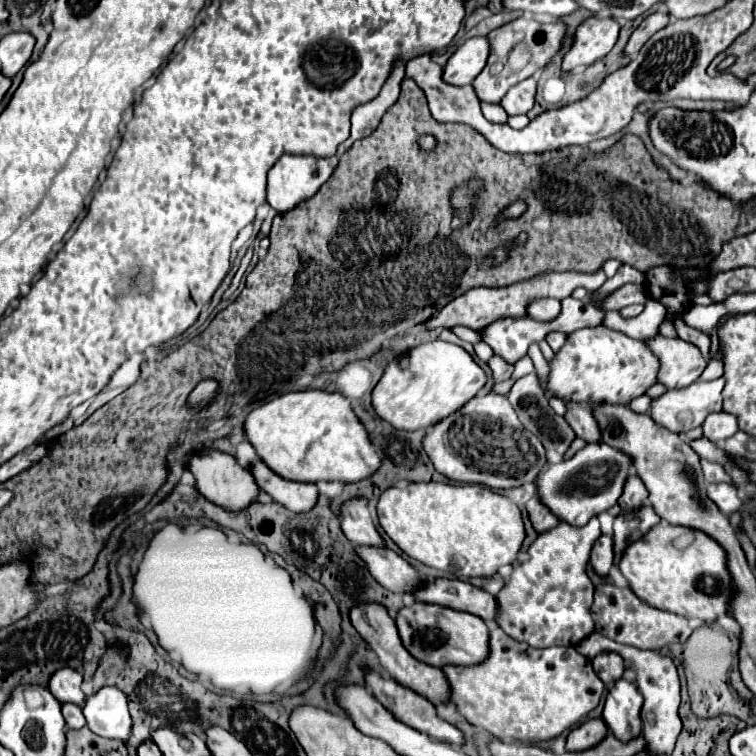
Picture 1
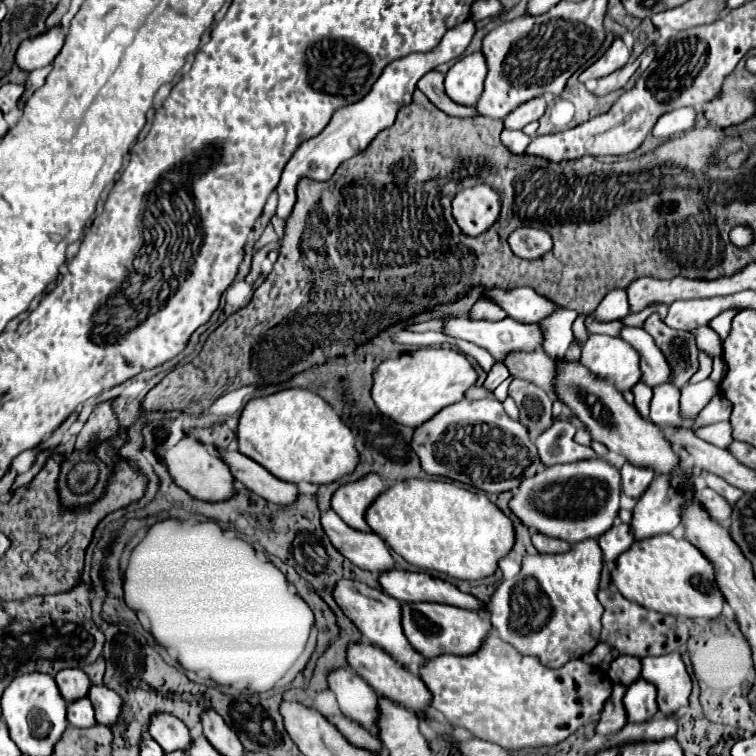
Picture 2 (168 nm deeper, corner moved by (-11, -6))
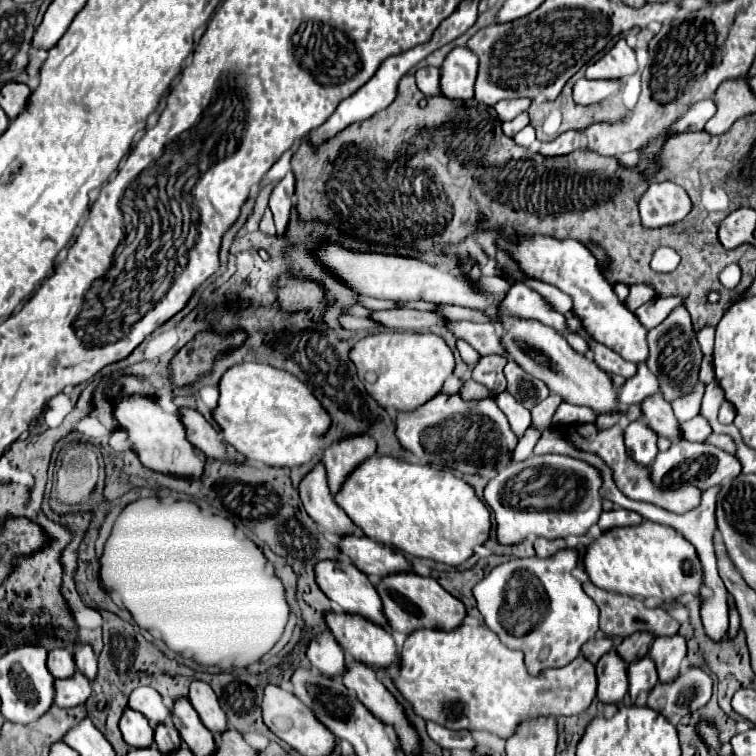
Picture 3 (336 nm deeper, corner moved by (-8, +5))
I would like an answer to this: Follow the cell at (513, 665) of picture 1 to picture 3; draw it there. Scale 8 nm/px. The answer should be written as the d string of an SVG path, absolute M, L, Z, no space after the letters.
M463 624L463 628L453 632L441 632L441 630L413 632L403 646L401 670L393 678L393 682L401 690L401 694L413 704L417 716L437 722L451 730L471 730L471 732L487 730L501 738L513 736L523 720L533 720L541 716L559 718L559 716L581 714L583 710L589 708L597 692L595 666L585 656L577 656L563 668L545 668L537 676L533 676L527 672L521 650L507 648L497 638L497 634L487 626L475 628L467 624Z

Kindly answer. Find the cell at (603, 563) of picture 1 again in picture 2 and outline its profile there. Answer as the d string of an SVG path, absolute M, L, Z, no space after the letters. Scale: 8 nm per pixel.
M618 523L618 525L610 527L604 535L600 535L598 543L600 543L600 549L604 553L604 561L612 567L616 563L616 557L620 553L624 553L634 543L634 535L632 535L630 525Z

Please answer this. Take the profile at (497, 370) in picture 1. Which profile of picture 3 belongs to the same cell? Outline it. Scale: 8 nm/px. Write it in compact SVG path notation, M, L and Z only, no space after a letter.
M481 356L471 378L475 382L483 384L489 392L499 394L505 390L505 376L503 376L505 364L507 364L507 360L503 356Z

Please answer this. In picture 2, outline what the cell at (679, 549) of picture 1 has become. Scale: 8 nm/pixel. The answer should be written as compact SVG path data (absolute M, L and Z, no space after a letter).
M670 533L632 543L632 547L616 559L610 581L628 601L666 615L714 619L722 613L724 605L724 597L714 583L714 569L710 561L690 541L674 539Z

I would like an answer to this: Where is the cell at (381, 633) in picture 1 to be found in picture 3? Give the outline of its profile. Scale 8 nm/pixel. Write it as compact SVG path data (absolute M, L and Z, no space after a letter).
M341 558L341 560L323 560L317 564L317 584L319 588L327 594L327 598L333 602L337 612L345 614L359 614L365 620L371 620L373 624L379 624L387 630L391 630L385 614L383 614L383 602L377 592L377 588L371 584L371 580L351 564L351 560Z

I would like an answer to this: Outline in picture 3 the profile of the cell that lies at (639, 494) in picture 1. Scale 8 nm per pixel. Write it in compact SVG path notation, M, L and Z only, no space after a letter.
M631 422L625 428L625 446L629 450L629 456L641 466L653 464L653 460L659 452L657 434L649 432L649 426L643 422Z

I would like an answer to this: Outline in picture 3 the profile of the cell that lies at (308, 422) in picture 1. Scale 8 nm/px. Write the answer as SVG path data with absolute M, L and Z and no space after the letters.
M245 362L227 370L219 382L221 398L213 412L221 426L223 440L251 462L275 468L297 468L319 452L319 440L333 420L313 392L297 376L267 366Z

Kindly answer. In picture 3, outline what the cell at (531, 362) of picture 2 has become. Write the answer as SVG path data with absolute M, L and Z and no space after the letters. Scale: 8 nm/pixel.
M447 320L447 328L463 340L469 340L469 344L481 354L497 354L497 356L507 356L505 344L501 342L501 336L497 334L493 324L473 324L465 320Z

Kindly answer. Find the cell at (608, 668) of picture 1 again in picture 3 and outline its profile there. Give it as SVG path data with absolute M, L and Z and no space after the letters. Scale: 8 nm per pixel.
M635 632L633 636L629 638L623 638L623 642L615 648L617 654L625 660L625 664L631 664L635 660L641 660L647 656L649 652L649 644L651 644L651 638L647 632Z

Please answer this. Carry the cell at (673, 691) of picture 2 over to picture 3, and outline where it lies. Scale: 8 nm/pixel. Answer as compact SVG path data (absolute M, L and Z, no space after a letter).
M679 634L653 640L651 650L649 650L649 658L657 666L659 682L667 684L667 682L673 682L679 676L679 668L681 668L685 654L687 654L685 638L679 636Z

